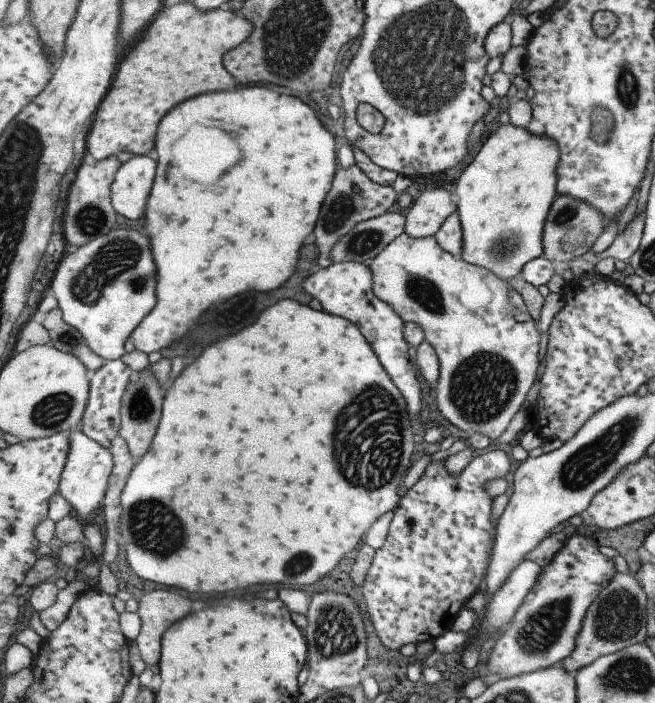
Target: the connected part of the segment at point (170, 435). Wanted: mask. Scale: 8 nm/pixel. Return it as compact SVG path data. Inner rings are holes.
M281 300L277 304L273 304L271 308L265 308L265 312L259 316L259 320L251 326L247 326L245 330L241 330L239 334L227 336L225 340L219 340L217 344L213 344L213 348L205 350L205 356L201 356L201 360L195 360L189 368L183 370L183 374L177 377L172 384L167 388L164 398L163 420L161 420L157 434L151 443L149 452L136 463L132 475L129 477L125 490L122 492L122 507L125 509L125 516L121 520L121 544L127 548L129 544L129 564L133 566L133 570L141 576L141 578L149 578L149 580L158 582L159 584L166 584L175 586L175 588L183 588L189 592L197 592L197 594L227 594L227 592L235 592L235 590L243 590L243 588L251 588L251 586L259 586L263 582L273 582L273 584L283 584L289 588L303 588L303 586L311 586L315 582L319 582L323 576L331 574L331 570L345 558L345 554L349 554L351 550L355 550L367 531L389 511L394 511L400 506L399 492L397 488L402 486L407 470L411 468L411 456L415 450L415 432L413 432L413 424L409 418L409 410L405 404L405 398L401 394L401 390L395 386L395 382L391 380L387 369L381 362L380 357L377 356L376 349L372 344L369 344L368 337L361 332L361 329L348 318L334 315L325 310L313 310L307 304L301 304L297 300ZM245 494L247 494L247 504L253 506L253 512L245 512Z

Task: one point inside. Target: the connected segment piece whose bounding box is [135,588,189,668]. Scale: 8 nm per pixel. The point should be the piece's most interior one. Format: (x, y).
(153, 606)

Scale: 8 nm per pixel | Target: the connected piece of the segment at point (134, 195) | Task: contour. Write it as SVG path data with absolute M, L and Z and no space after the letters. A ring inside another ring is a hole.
M135 155L121 165L112 184L112 203L131 220L144 218L157 176L158 162L149 155Z

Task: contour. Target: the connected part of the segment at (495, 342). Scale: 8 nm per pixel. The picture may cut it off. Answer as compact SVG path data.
M405 232L381 251L370 267L376 295L392 305L406 323L421 325L426 340L438 352L441 378L437 384L437 400L443 412L441 416L453 422L465 436L481 433L491 440L503 436L537 380L539 368L541 332L524 296L492 270L446 251L436 237L415 238Z

